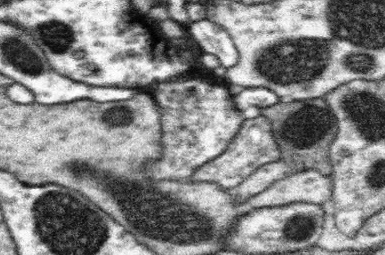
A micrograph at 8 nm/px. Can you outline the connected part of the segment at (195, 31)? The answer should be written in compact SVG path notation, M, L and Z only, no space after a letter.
M210 19L204 21L190 21L188 33L198 43L200 53L212 53L220 59L220 65L230 69L240 61L240 53L230 39L230 33L226 29L220 29L220 25L212 23Z

